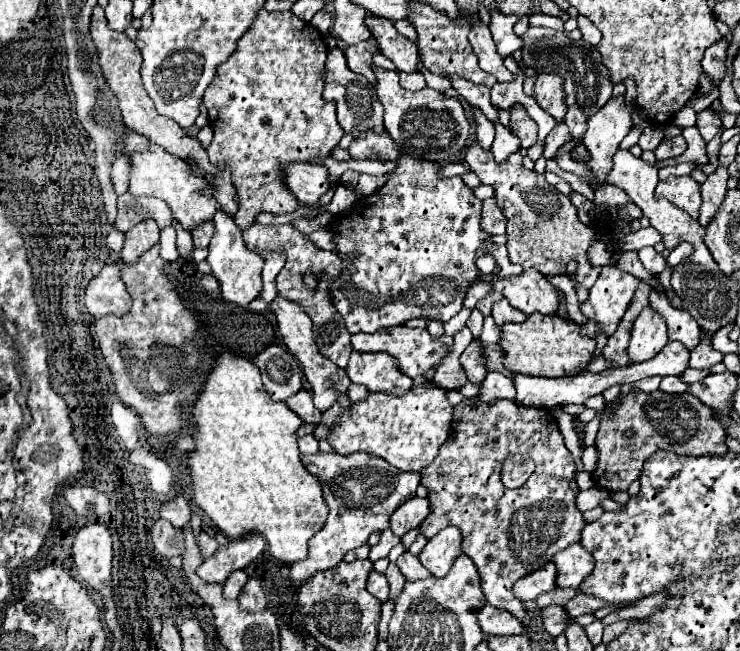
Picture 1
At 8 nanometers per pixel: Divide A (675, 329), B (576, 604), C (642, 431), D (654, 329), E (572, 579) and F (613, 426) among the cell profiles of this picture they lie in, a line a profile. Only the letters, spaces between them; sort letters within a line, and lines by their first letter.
A
B
C F
D
E

